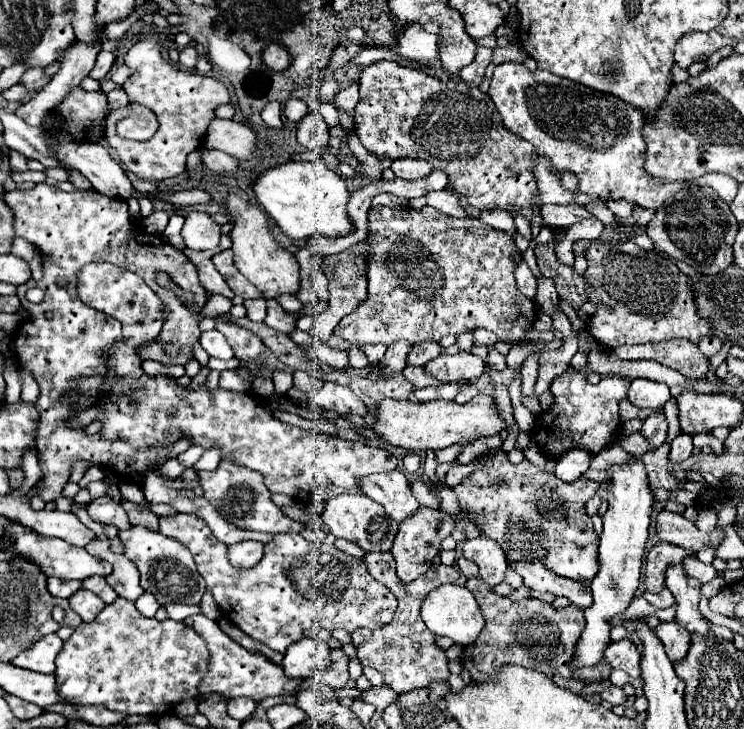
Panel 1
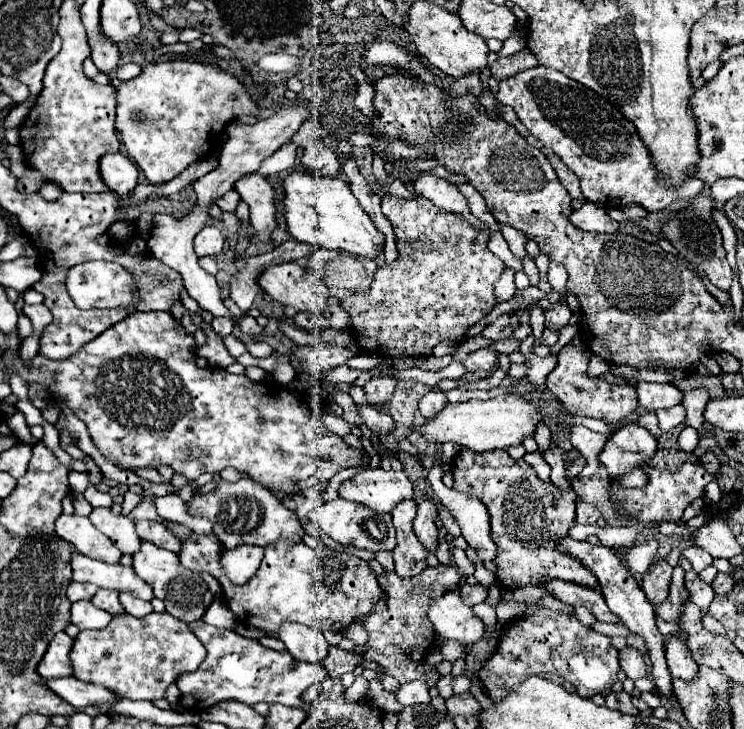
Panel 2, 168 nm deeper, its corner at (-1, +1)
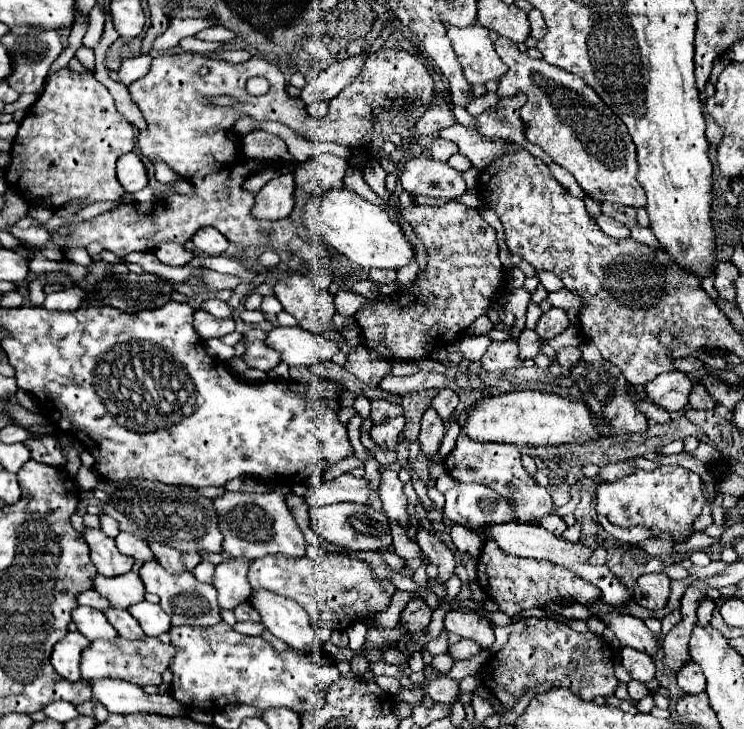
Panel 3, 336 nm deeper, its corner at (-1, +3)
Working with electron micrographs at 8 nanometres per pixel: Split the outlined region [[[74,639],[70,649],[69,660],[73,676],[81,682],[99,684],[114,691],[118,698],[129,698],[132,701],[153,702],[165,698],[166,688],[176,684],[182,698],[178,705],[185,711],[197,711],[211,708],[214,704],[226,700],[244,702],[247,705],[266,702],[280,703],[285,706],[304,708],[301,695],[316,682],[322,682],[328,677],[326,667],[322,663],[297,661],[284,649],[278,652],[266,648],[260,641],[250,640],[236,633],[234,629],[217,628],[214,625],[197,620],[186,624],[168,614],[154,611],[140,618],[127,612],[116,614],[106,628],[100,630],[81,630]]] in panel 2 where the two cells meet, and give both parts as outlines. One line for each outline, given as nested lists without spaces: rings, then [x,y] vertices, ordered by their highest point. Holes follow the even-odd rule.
[[[154,611],[140,618],[127,612],[116,614],[106,628],[81,630],[70,649],[73,676],[81,682],[99,684],[118,698],[153,702],[165,698],[166,688],[185,672],[198,669],[207,656],[202,641],[186,624],[168,614]]]
[[[197,620],[189,624],[206,648],[207,656],[193,672],[182,673],[175,682],[182,698],[178,705],[185,711],[197,711],[211,708],[214,704],[226,700],[244,702],[247,705],[266,702],[280,703],[285,706],[304,708],[301,695],[316,682],[328,677],[322,663],[297,661],[284,649],[278,652],[266,648],[260,641],[250,640],[236,633],[234,629],[217,628],[214,625]]]

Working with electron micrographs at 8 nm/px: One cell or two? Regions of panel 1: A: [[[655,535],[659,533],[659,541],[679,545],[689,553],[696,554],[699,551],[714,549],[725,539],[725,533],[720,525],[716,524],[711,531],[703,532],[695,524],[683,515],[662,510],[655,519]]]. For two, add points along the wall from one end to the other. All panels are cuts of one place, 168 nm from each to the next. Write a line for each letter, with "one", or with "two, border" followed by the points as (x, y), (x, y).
A: one

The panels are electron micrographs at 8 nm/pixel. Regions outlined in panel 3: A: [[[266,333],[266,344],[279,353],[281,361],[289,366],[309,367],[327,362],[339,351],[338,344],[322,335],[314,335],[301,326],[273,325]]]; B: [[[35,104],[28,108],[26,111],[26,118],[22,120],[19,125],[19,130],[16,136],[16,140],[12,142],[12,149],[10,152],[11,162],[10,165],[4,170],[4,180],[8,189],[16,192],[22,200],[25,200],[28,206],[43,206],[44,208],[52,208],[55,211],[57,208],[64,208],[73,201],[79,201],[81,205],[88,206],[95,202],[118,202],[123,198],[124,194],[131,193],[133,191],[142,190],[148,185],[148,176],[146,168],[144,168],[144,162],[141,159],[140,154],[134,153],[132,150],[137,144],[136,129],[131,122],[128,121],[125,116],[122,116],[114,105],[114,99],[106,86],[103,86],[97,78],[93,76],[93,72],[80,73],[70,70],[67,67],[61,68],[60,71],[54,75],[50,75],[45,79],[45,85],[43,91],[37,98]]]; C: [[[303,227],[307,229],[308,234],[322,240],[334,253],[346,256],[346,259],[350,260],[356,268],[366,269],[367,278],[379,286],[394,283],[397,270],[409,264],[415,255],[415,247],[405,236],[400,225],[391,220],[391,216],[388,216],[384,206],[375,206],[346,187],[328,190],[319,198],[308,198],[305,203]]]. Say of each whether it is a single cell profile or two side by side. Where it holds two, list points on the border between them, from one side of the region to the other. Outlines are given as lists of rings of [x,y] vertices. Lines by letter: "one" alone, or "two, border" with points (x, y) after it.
A: one
B: two, border (131, 151), (123, 153), (116, 161), (117, 180), (127, 192)
C: two, border (367, 270), (369, 268), (386, 268), (396, 271)

